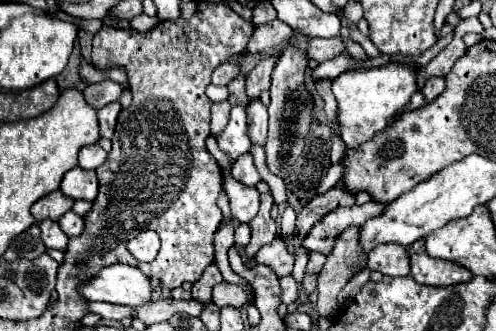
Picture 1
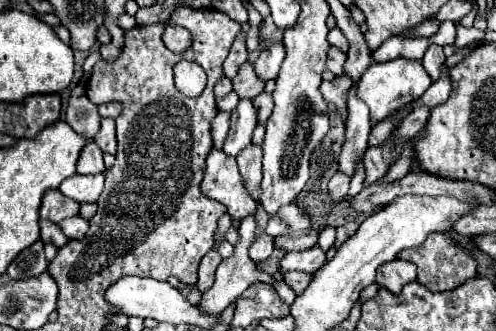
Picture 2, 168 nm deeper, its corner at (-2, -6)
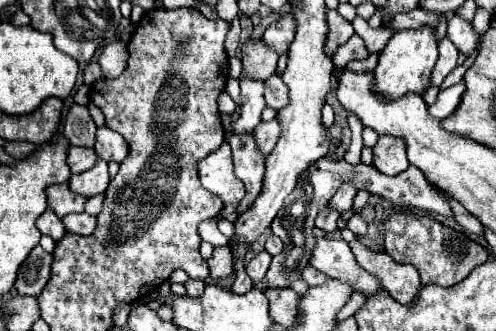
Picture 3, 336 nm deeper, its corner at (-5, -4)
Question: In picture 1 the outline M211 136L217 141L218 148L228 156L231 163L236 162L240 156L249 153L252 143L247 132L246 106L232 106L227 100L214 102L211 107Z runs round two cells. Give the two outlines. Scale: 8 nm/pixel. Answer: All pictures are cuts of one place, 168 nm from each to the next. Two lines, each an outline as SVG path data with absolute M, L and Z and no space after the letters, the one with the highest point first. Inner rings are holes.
M227 100L222 102L214 102L211 107L211 136L219 136L224 131L230 119L230 111L233 106L227 103Z
M239 105L231 108L228 125L215 138L218 148L228 156L231 163L249 153L252 143L247 132L246 106Z

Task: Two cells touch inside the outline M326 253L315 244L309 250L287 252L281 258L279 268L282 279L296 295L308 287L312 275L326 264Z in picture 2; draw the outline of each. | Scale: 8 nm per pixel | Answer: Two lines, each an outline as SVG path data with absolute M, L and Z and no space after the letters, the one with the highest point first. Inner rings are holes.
M318 244L309 250L287 252L279 262L280 272L303 271L314 275L326 264L326 253Z
M303 271L283 272L282 279L294 290L294 293L302 293L312 280L312 275Z

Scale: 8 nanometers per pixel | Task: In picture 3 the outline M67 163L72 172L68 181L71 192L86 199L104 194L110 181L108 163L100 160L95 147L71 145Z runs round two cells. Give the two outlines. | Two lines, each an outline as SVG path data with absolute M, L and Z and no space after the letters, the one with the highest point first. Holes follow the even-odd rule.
M71 145L67 151L67 163L69 163L72 174L81 174L94 168L99 160L95 147Z
M99 160L94 168L81 174L72 174L71 178L69 178L68 186L71 192L87 199L104 194L109 186L109 181L108 163L104 160Z

